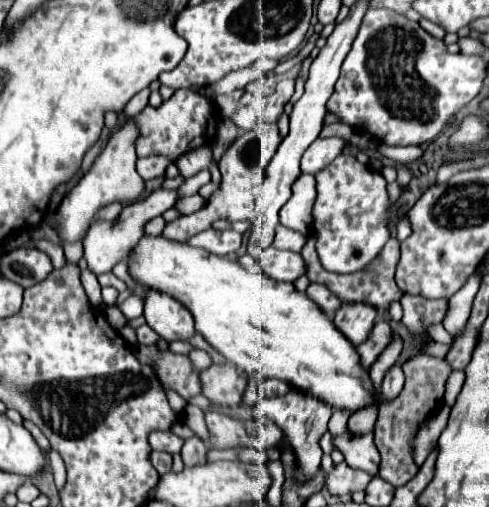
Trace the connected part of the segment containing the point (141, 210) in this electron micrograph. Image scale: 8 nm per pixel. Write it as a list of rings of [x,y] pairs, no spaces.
[[[159,188],[155,190],[153,194],[149,194],[147,198],[143,198],[141,202],[133,202],[129,206],[123,208],[121,216],[117,222],[107,222],[107,220],[101,220],[97,222],[97,226],[91,226],[89,228],[89,234],[83,238],[83,248],[85,248],[85,262],[87,262],[87,268],[93,270],[93,274],[105,274],[109,272],[117,262],[121,260],[127,260],[129,254],[135,250],[137,242],[141,240],[141,232],[143,232],[143,226],[149,218],[155,218],[155,216],[161,216],[165,210],[173,208],[173,204],[177,202],[179,194],[177,190],[167,190],[167,188]]]

